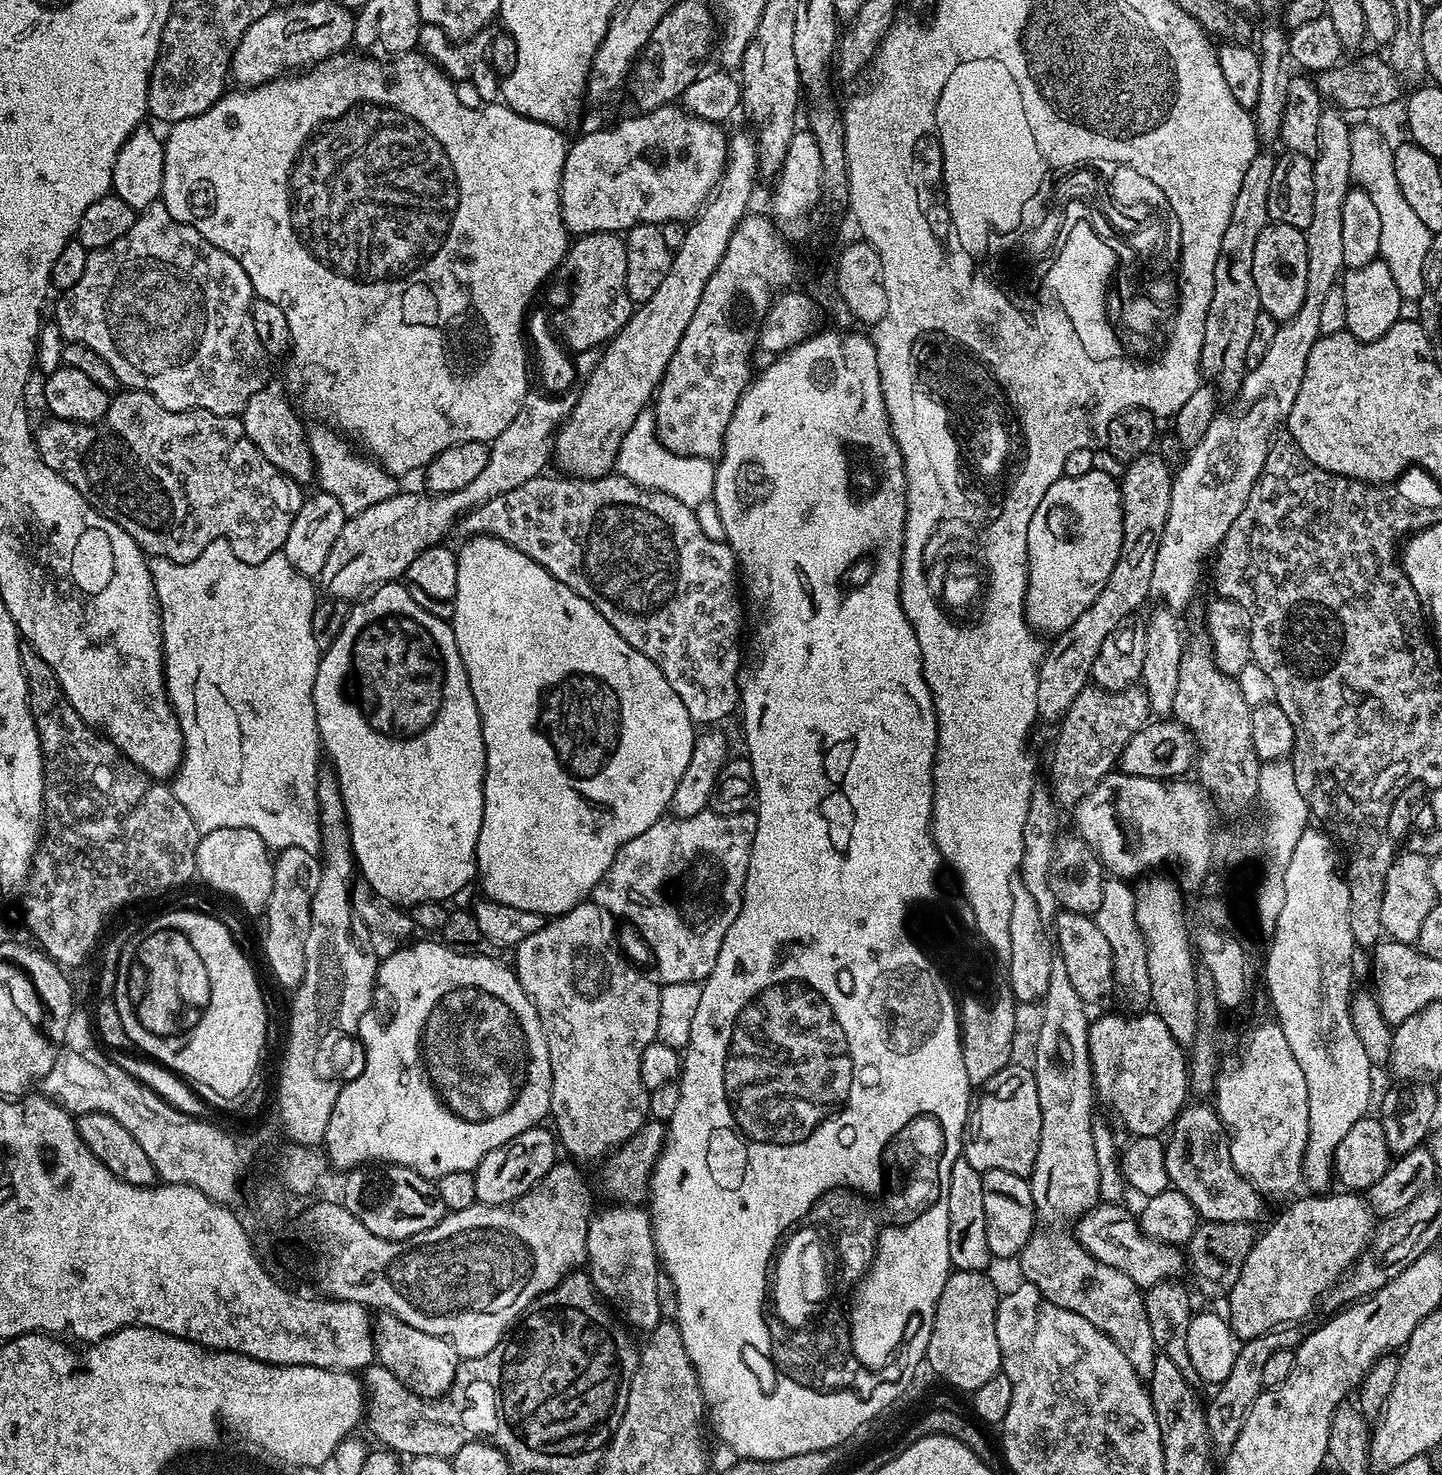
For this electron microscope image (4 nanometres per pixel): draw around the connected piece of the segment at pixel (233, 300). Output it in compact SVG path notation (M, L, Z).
M163 202L151 204L137 215L134 226L118 238L118 242L110 242L105 248L93 248L86 258L86 271L82 279L70 290L59 293L60 301L56 304L56 316L54 323L62 330L62 338L69 344L85 344L90 350L94 350L98 357L110 366L117 376L119 383L125 389L138 392L148 392L166 410L175 412L189 412L190 410L206 410L210 414L222 414L223 416L239 416L243 412L246 402L258 394L269 383L268 363L270 357L265 352L262 342L258 342L258 330L254 330L254 318L252 317L252 301L254 293L250 278L246 278L246 270L242 270L242 262L226 250L218 250L214 242L206 242L194 226L186 226L174 218L170 218L170 210L166 210Z

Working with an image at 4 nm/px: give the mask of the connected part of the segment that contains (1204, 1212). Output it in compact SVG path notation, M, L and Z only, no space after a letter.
M1189 1103L1176 1117L1176 1123L1170 1129L1166 1140L1165 1164L1171 1187L1177 1188L1190 1202L1194 1202L1194 1210L1201 1221L1217 1220L1218 1222L1256 1222L1264 1212L1265 1197L1238 1170L1234 1170L1234 1162L1230 1158L1228 1133L1223 1121L1216 1114L1211 1103Z

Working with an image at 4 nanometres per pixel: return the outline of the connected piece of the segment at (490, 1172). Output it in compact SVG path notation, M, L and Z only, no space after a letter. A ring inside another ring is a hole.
M537 1126L522 1130L518 1138L490 1150L476 1167L476 1199L481 1204L498 1206L513 1204L522 1194L529 1192L542 1177L558 1163L558 1140L551 1127Z

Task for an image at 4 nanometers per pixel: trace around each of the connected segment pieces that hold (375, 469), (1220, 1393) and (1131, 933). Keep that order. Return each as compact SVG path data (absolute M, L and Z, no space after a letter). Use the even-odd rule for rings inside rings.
M316 426L307 433L308 444L312 448L312 457L316 463L315 483L319 491L330 494L342 505L345 517L357 516L370 506L378 506L378 502L386 502L386 498L401 491L402 484L391 472L384 471L379 464L371 459L363 460L352 453L353 445L331 427Z
M1281 1326L1275 1332L1267 1332L1253 1340L1245 1340L1239 1345L1236 1357L1234 1358L1234 1367L1230 1370L1230 1378L1226 1378L1224 1383L1215 1389L1212 1401L1207 1401L1204 1409L1204 1417L1207 1420L1210 1442L1217 1457L1227 1456L1228 1451L1238 1442L1238 1434L1242 1430L1242 1422L1254 1406L1258 1394L1264 1391L1265 1386L1262 1382L1262 1369L1266 1366L1266 1361L1274 1350L1283 1348L1295 1349L1296 1345L1302 1339L1302 1332L1299 1332L1296 1326Z
M1108 878L1104 881L1102 906L1094 914L1097 926L1106 934L1113 954L1115 983L1132 995L1136 1004L1147 1005L1150 1000L1150 970L1148 969L1148 944L1140 932L1140 923L1136 920L1136 893L1127 880Z

